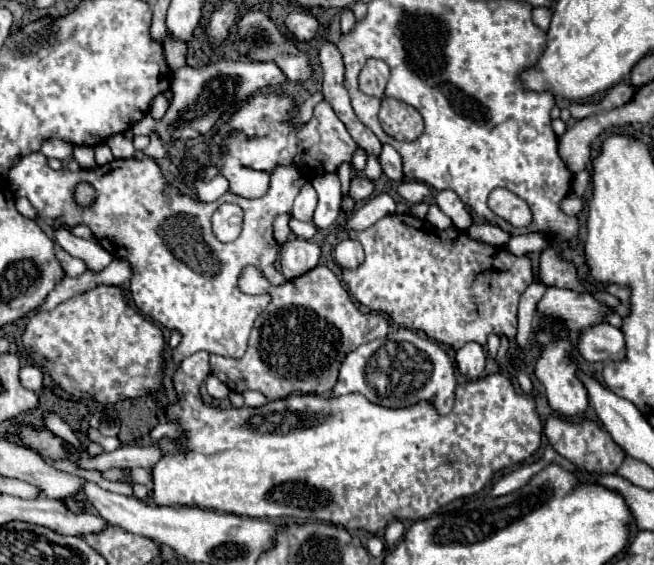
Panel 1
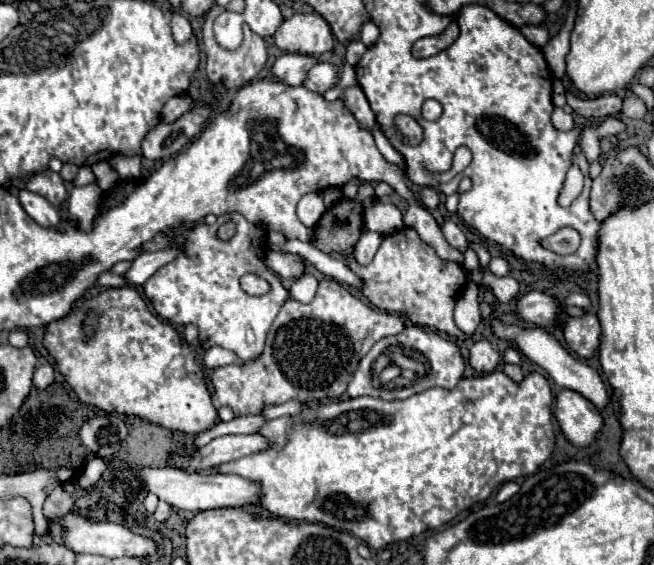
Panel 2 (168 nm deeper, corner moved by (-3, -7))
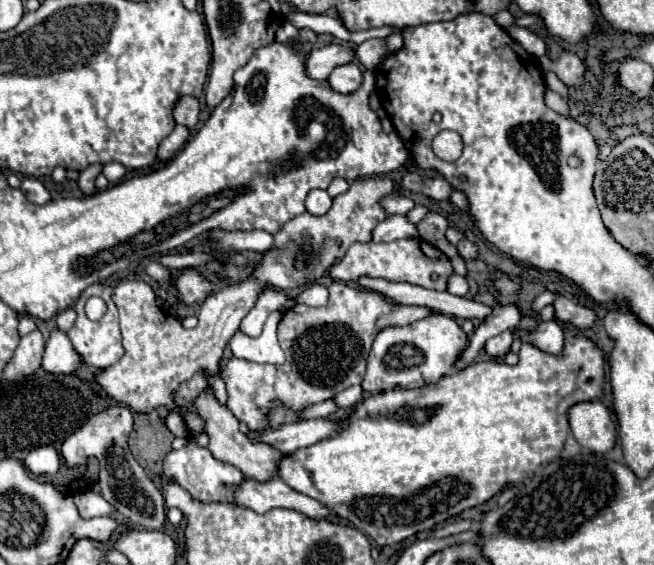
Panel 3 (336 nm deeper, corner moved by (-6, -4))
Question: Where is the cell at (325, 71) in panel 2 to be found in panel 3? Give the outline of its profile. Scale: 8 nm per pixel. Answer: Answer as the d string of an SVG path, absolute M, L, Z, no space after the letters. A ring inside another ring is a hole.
M356 63L336 67L328 77L328 83L338 93L354 93L362 83L362 69Z

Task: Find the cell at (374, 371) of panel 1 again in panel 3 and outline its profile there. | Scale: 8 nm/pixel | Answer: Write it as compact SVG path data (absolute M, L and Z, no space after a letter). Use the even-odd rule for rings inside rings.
M434 313L406 327L384 327L372 343L362 389L370 395L376 395L390 389L416 389L436 383L440 377L450 373L454 361L466 345L468 335L460 329L454 317L444 313Z

